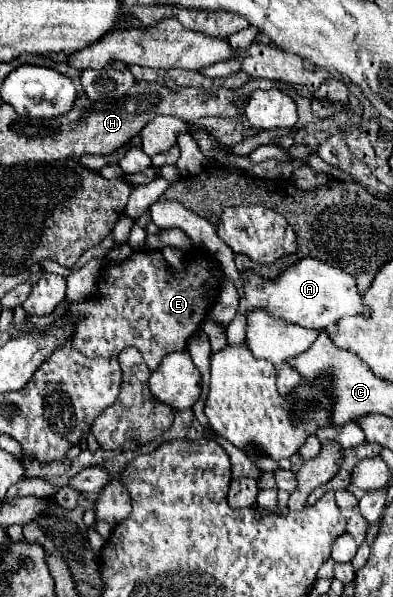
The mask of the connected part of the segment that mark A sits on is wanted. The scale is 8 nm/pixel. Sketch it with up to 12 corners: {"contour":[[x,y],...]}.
{"contour":[[304,258],[266,282],[242,274],[248,306],[328,328],[370,318],[356,278]]}

